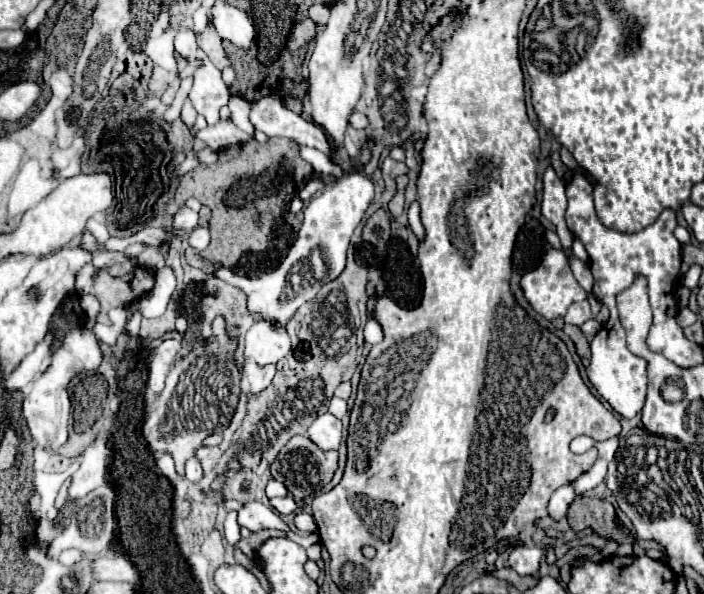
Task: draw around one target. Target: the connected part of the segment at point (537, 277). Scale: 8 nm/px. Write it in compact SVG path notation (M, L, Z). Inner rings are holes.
M550 248L546 252L542 264L536 270L532 270L532 272L522 276L522 288L524 288L526 300L532 304L532 308L538 314L542 314L546 320L554 320L558 316L564 316L570 304L586 300L586 292L576 282L574 274L572 274L572 270L568 266L566 256L560 250L554 250L554 248Z

